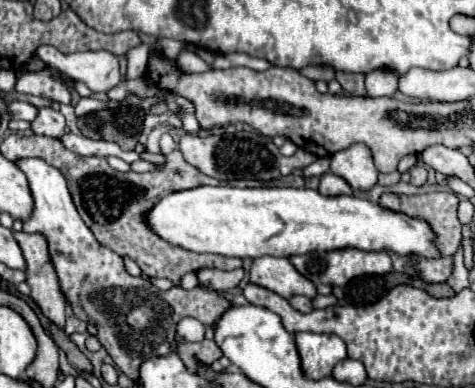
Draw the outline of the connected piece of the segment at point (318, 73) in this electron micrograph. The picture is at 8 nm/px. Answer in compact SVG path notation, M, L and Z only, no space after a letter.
M310 65L300 69L299 73L314 81L323 80L329 82L335 78L335 70L328 66Z

